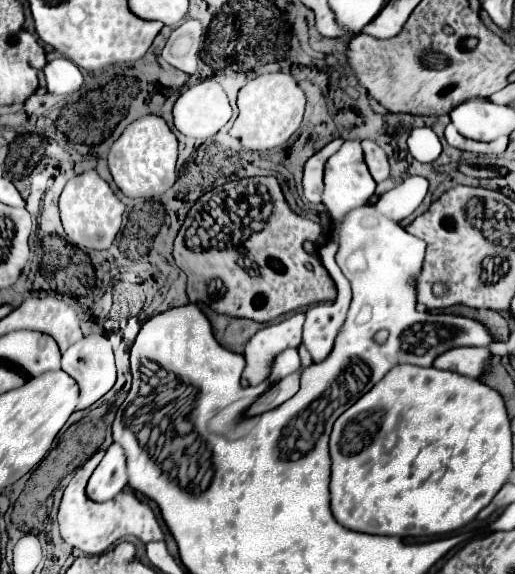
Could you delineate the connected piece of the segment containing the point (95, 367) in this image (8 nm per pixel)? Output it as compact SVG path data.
M88 335L68 347L68 351L62 353L62 369L78 383L80 387L80 399L78 409L88 409L92 403L96 403L102 395L106 395L112 385L116 383L116 367L114 367L114 353L112 345L104 335Z

